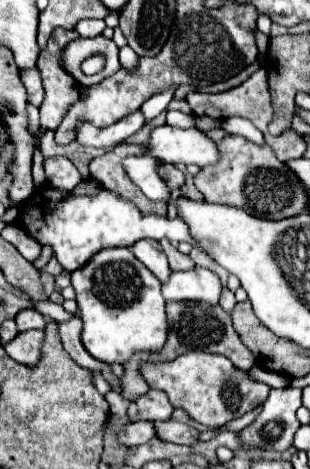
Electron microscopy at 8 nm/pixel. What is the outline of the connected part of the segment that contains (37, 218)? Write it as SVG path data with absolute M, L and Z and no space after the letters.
M51 184L35 188L19 214L17 224L37 244L51 246L57 262L65 272L81 268L93 254L103 248L129 248L141 238L169 238L171 242L193 244L189 232L185 230L185 222L181 222L179 218L155 214L145 216L131 200L105 188L101 188L101 192L95 196L75 196L63 188L53 188Z

